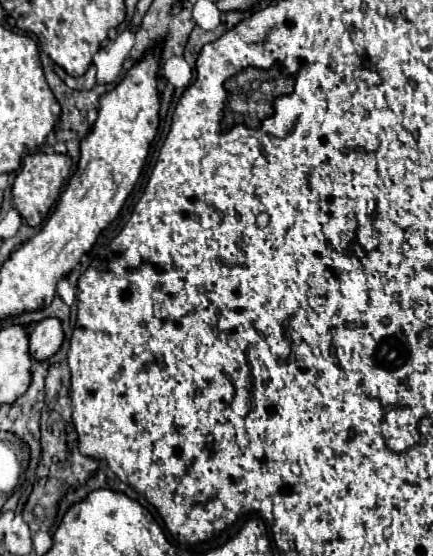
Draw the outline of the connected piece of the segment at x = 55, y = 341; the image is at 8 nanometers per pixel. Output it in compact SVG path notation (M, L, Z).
M44 318L32 326L30 332L30 356L36 360L46 360L56 354L62 346L64 330L62 322L56 318Z

